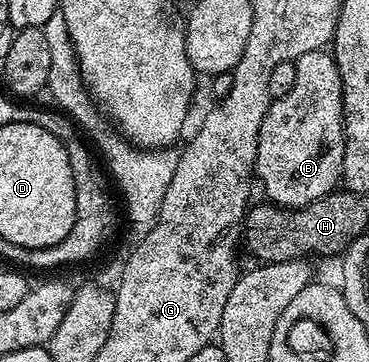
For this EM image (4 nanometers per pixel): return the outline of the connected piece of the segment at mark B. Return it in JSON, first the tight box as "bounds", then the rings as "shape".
{"bounds":[255,49,344,211],"shape":[[[325,49],[307,51],[307,55],[299,55],[295,63],[295,87],[291,87],[287,95],[270,100],[263,127],[259,127],[255,177],[259,185],[265,188],[269,196],[266,198],[274,205],[292,211],[334,192],[343,171],[344,141],[343,91],[339,67],[332,52]]]}

